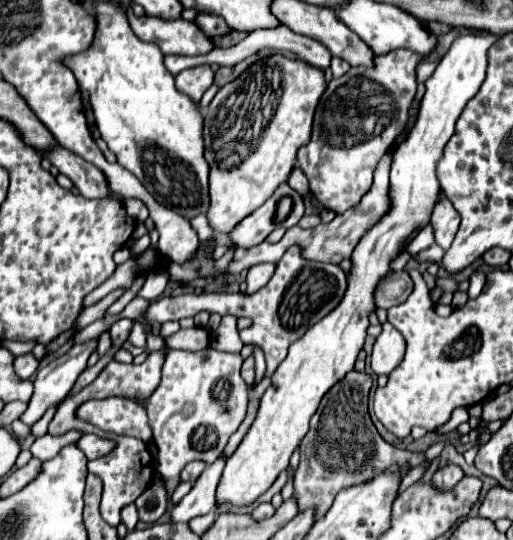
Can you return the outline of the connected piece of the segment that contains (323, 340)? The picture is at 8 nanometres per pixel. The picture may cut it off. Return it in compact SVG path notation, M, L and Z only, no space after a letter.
M475 34L459 36L451 44L451 48L443 56L443 60L437 64L431 78L425 82L425 96L421 100L419 118L415 122L415 128L411 130L411 134L405 138L405 142L397 148L397 152L393 156L391 186L389 186L389 210L379 218L379 222L375 222L361 236L361 240L357 244L357 250L353 250L351 270L347 274L347 292L345 292L341 304L335 310L331 310L323 320L313 324L299 340L295 340L289 346L287 358L273 372L271 386L261 396L261 404L259 404L257 416L255 416L249 432L245 434L239 448L235 450L235 454L225 464L225 470L223 470L223 476L219 480L217 494L215 494L215 504L217 506L221 506L221 504L249 506L249 504L257 502L257 498L261 494L265 494L271 488L271 484L277 480L277 476L289 466L289 458L291 458L293 450L301 444L303 436L307 434L309 420L317 412L321 398L329 392L331 386L335 386L341 378L345 378L345 374L349 370L353 370L357 354L361 352L361 348L365 344L365 336L367 336L367 328L369 328L369 314L375 312L375 308L377 308L375 306L375 290L377 290L379 282L393 272L391 262L397 256L401 256L403 252L407 252L407 246L409 246L413 234L417 234L417 230L421 230L429 224L431 210L433 210L433 206L437 202L437 196L439 196L439 190L441 190L441 186L437 182L437 176L435 176L437 158L441 158L441 150L445 148L445 144L453 136L455 122L461 116L465 104L477 94L479 86L485 80L487 50L495 40L497 40L497 36L493 36L493 34L487 34L487 36L475 36Z

